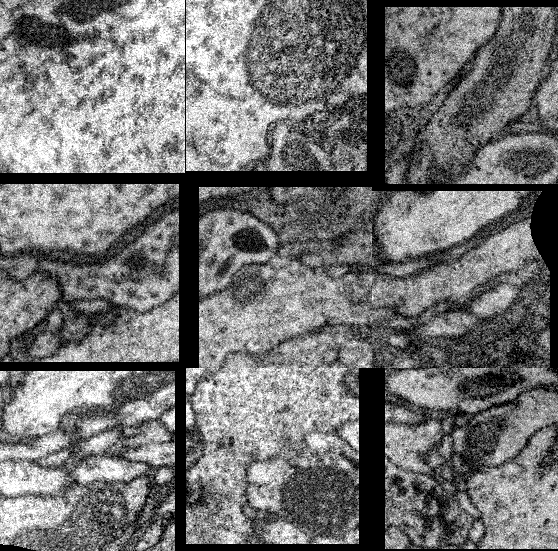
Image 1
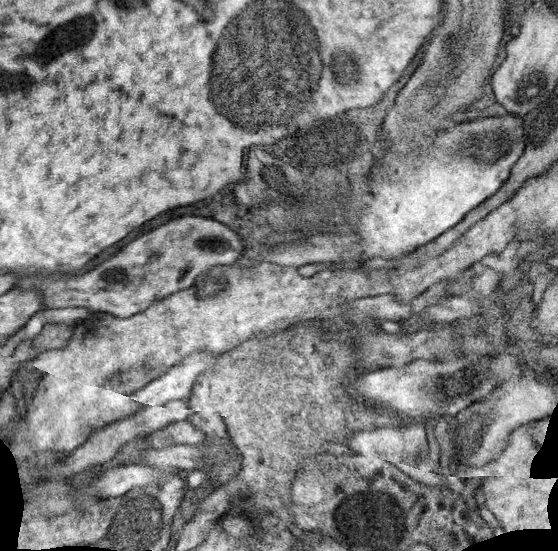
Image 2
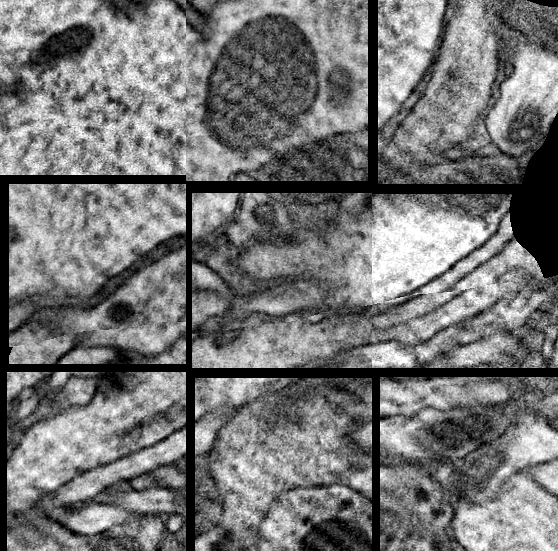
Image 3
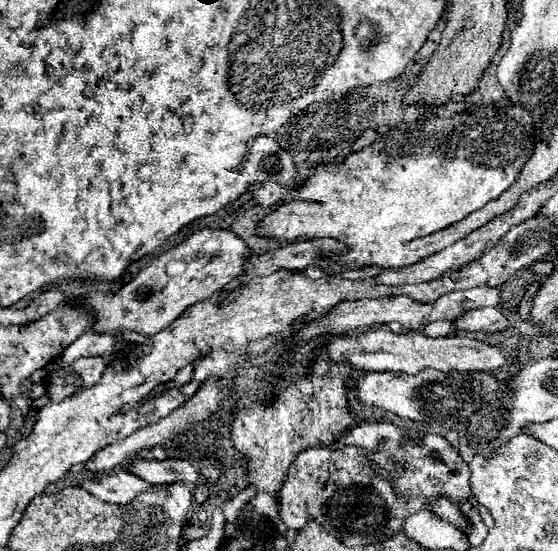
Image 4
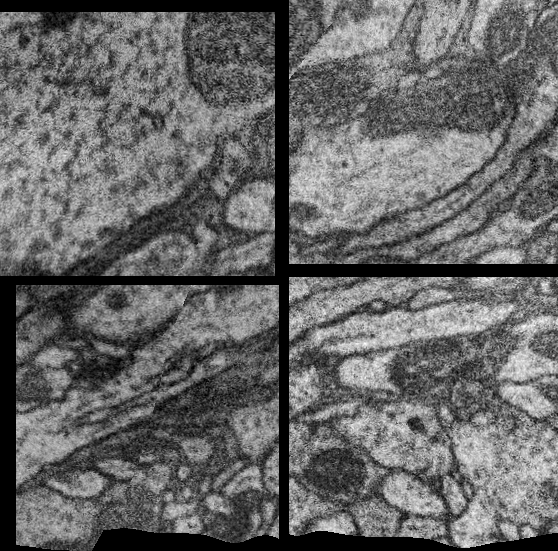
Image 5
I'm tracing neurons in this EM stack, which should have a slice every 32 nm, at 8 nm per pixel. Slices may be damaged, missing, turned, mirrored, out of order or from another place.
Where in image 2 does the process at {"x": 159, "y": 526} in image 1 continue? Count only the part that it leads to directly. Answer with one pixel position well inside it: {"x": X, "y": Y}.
{"x": 194, "y": 534}

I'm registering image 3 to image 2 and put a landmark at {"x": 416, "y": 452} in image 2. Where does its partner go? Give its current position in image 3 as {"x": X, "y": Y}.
{"x": 417, "y": 489}

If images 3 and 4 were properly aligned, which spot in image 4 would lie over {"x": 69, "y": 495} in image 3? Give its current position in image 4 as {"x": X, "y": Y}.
{"x": 95, "y": 466}

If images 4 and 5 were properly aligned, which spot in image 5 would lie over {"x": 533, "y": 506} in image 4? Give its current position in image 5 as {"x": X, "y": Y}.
{"x": 513, "y": 479}

